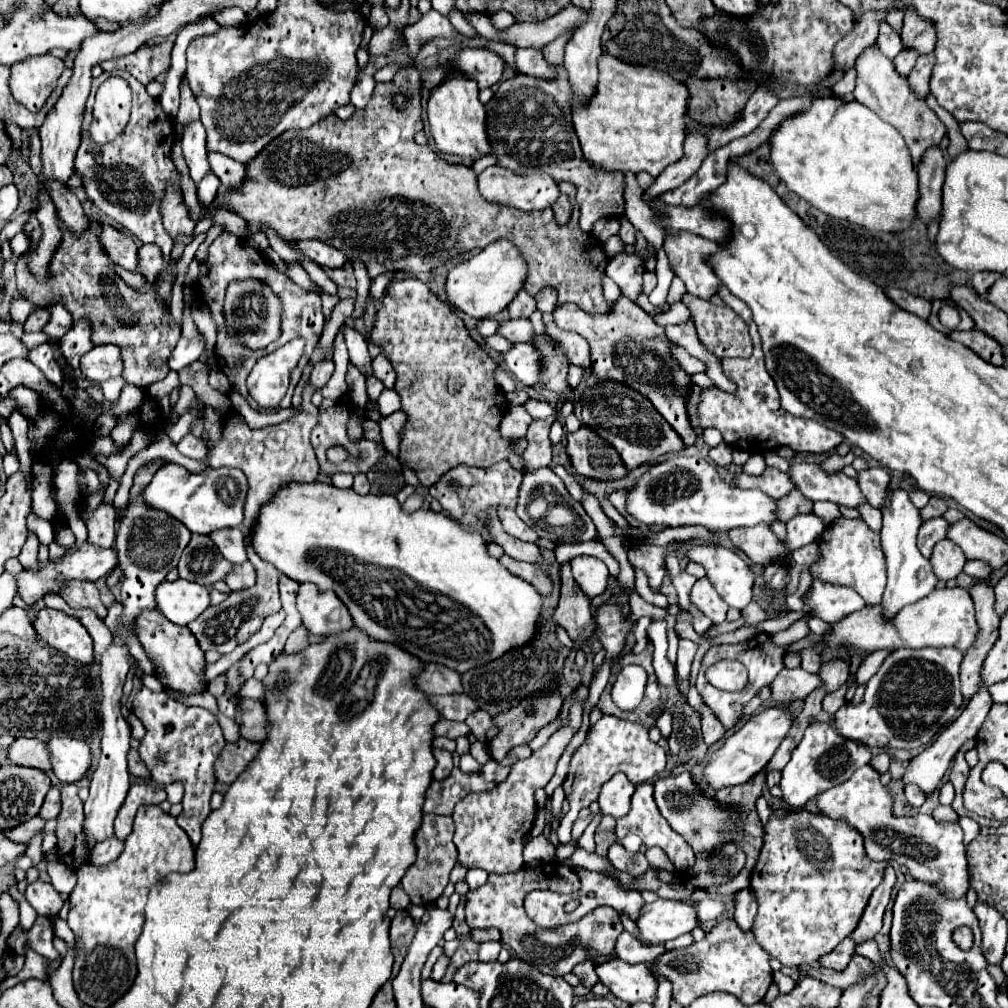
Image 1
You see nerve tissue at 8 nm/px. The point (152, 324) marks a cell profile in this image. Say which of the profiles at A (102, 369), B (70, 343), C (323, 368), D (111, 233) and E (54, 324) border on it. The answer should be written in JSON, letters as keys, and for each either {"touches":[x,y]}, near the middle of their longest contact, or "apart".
{"A":{"touches":[119,352]},"B":{"touches":[90,325]},"C":"apart","D":{"touches":[102,246]},"E":{"touches":[65,308]}}

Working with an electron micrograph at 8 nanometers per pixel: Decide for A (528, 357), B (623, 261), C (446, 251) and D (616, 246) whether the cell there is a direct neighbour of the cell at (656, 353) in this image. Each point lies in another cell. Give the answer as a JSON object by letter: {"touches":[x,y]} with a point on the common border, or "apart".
{"A":"apart","B":{"touches":[629,299]},"C":{"touches":[584,310]},"D":"apart"}

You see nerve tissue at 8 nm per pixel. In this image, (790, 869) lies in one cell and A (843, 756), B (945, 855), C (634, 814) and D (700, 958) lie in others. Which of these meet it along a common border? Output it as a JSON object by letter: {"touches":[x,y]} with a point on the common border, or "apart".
{"A":{"touches":[793,808]},"B":{"touches":[855,832]},"C":"apart","D":{"touches":[760,945]}}

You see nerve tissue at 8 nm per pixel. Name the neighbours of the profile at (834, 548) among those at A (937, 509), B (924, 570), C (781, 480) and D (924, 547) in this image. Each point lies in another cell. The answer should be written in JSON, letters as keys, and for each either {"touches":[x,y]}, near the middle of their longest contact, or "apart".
{"A":"apart","B":{"touches":[885,567]},"C":"apart","D":"apart"}

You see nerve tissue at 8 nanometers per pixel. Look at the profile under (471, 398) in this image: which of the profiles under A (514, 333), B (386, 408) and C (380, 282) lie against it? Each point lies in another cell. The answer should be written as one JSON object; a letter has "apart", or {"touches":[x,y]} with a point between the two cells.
{"A":"apart","B":{"touches":[399,396]},"C":{"touches":[385,288]}}

